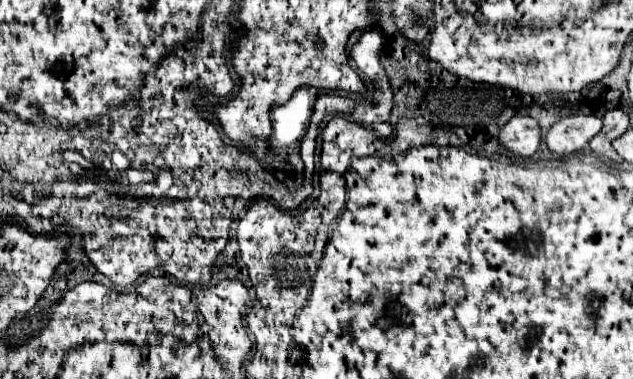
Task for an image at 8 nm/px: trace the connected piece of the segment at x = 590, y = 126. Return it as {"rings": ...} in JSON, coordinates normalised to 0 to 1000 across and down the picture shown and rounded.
{"rings":[[[910,301],[882,317],[863,354],[863,380],[878,406],[904,406],[919,396],[951,343],[948,306]]]}

